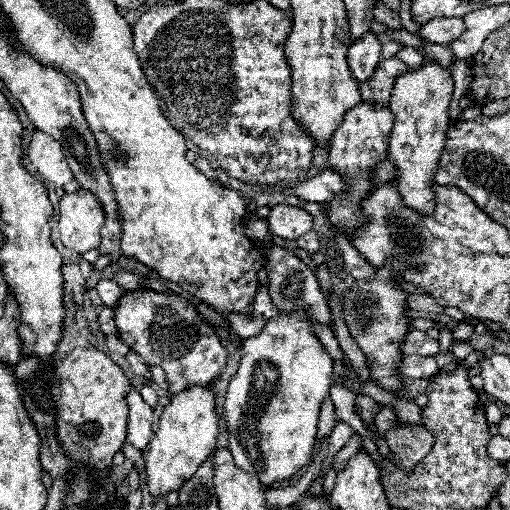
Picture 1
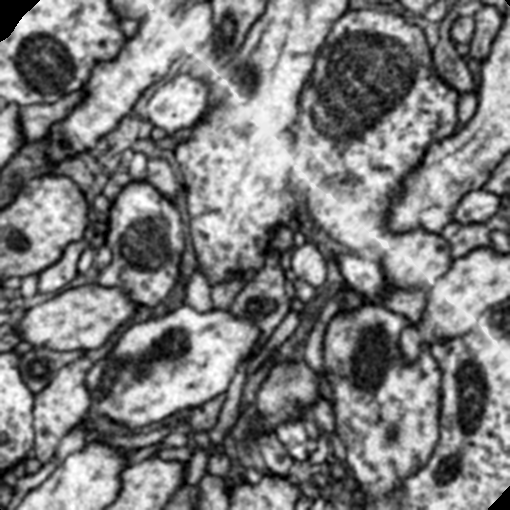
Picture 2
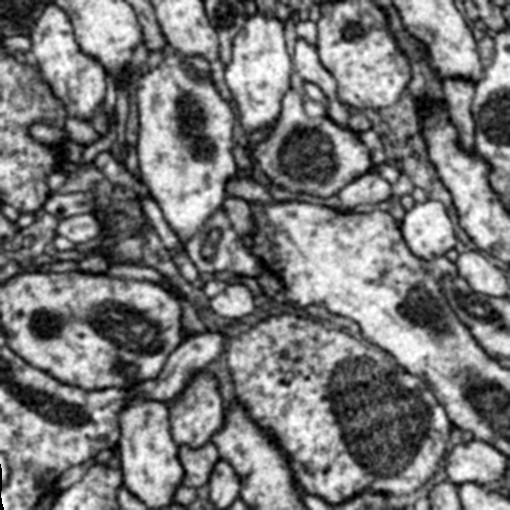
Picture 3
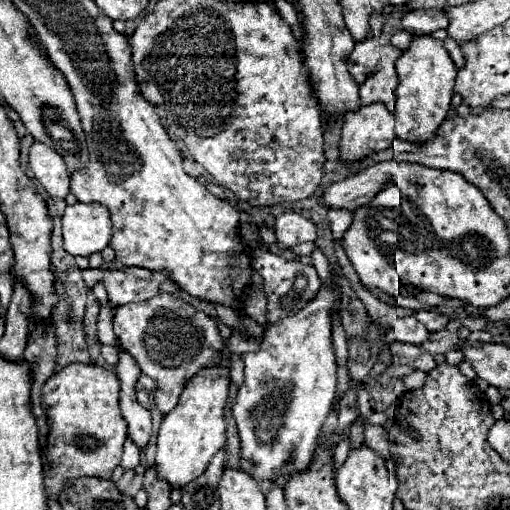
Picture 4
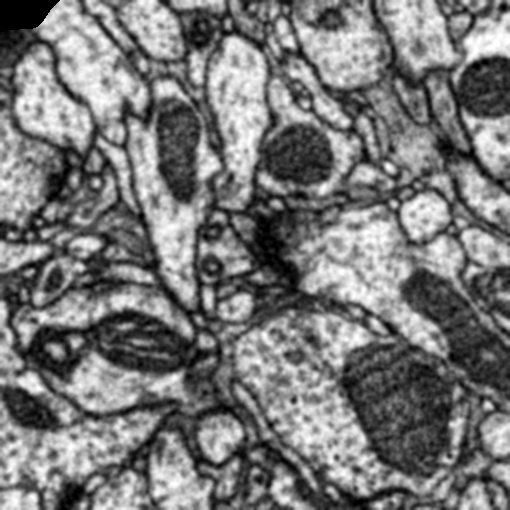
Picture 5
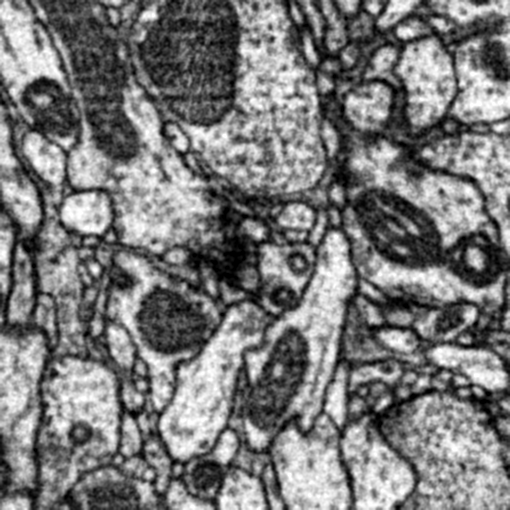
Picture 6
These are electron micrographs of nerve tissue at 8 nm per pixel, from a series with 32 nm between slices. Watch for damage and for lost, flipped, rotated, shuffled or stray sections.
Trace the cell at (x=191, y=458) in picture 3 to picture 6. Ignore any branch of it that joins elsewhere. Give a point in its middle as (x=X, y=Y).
(x=381, y=67)

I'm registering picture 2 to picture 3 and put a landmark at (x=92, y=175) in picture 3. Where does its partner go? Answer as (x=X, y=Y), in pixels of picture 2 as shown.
(x=238, y=440)

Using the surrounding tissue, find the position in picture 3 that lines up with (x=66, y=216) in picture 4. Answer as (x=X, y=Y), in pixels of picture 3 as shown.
(x=451, y=237)

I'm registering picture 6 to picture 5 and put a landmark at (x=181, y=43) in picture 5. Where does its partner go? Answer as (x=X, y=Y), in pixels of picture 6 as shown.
(x=226, y=478)

